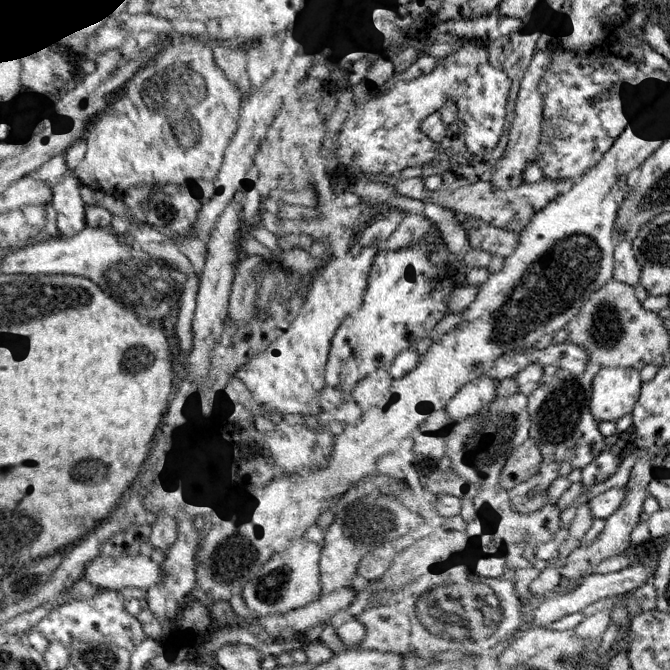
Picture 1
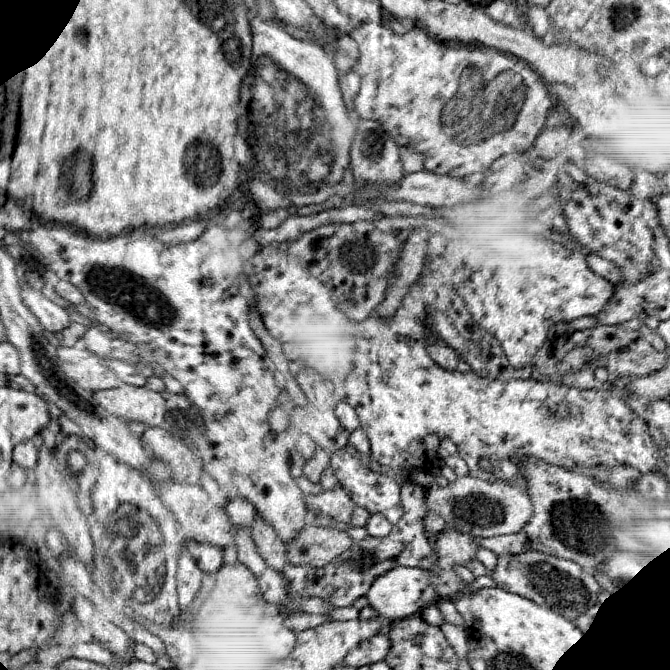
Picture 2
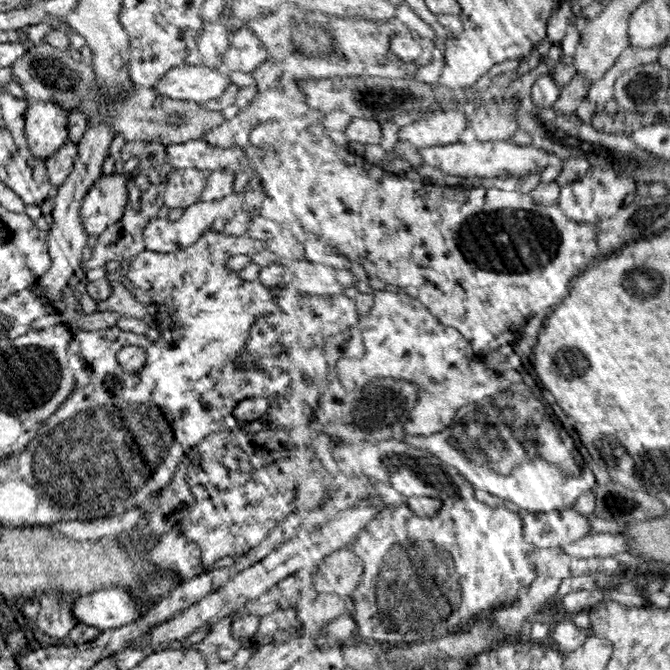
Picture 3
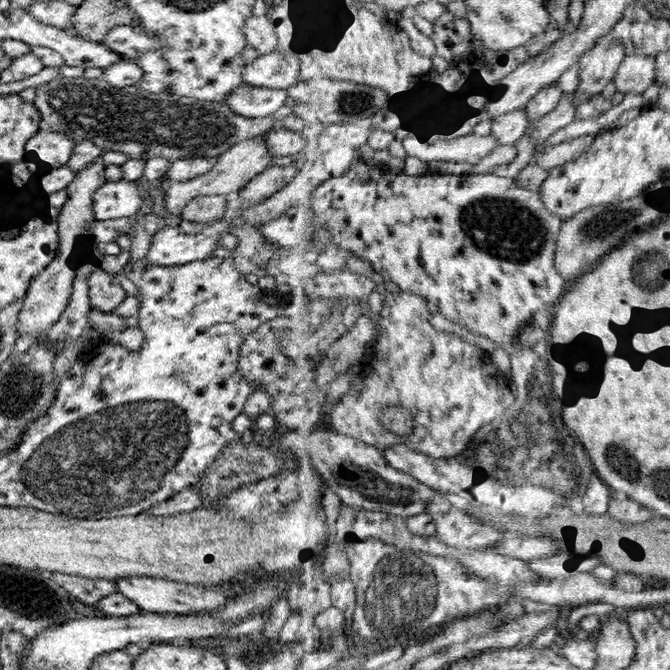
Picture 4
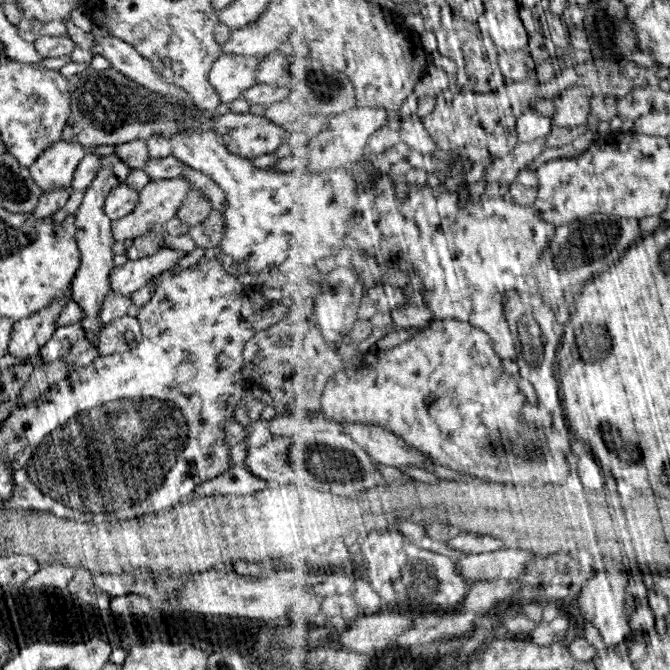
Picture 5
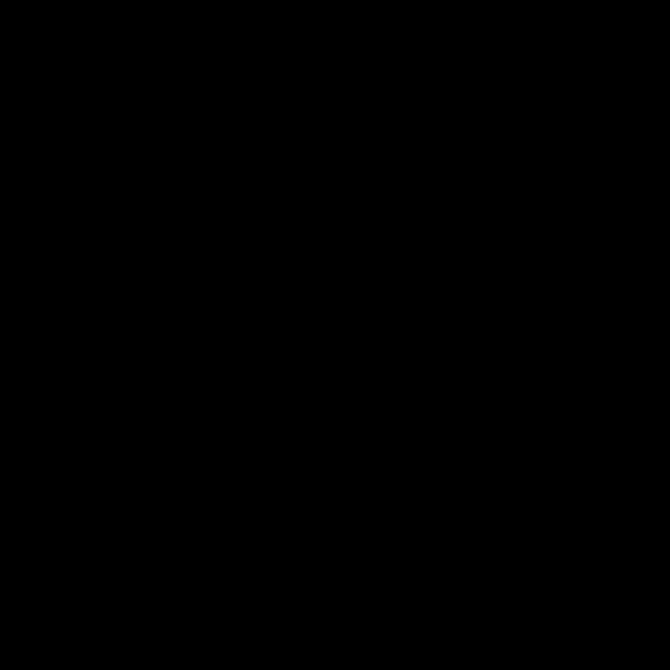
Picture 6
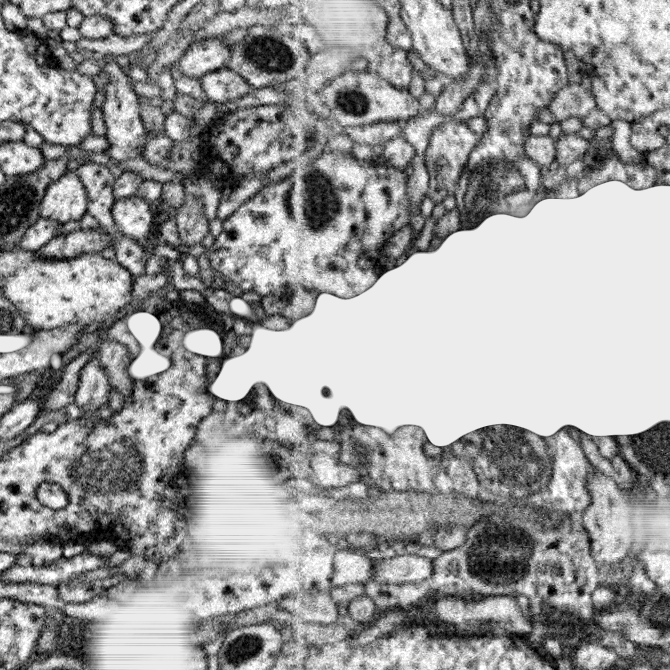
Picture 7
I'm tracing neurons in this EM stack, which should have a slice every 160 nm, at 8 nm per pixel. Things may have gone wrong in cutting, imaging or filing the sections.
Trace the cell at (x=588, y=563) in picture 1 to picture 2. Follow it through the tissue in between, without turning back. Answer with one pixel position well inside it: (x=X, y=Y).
(x=375, y=650)

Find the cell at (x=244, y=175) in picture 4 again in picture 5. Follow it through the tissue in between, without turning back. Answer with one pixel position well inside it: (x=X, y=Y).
(x=158, y=202)

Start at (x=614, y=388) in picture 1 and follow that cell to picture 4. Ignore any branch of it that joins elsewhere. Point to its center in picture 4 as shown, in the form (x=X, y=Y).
(x=117, y=199)

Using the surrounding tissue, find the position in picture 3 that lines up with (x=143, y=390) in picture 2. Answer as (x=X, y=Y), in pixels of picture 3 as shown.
(x=416, y=153)

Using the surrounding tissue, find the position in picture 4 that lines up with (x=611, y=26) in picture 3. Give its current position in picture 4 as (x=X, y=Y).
(x=621, y=9)

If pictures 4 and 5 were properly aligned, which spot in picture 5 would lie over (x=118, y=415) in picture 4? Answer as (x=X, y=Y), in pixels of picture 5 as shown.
(x=123, y=404)

